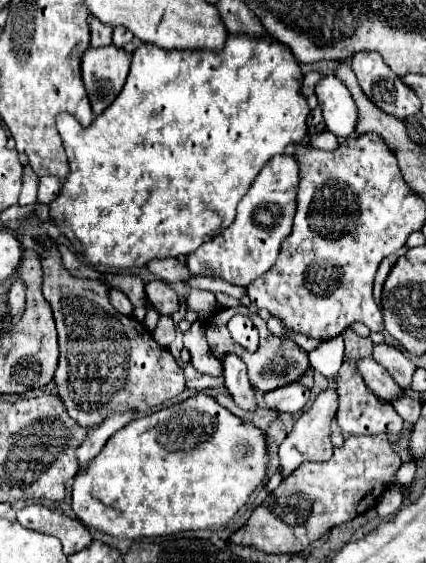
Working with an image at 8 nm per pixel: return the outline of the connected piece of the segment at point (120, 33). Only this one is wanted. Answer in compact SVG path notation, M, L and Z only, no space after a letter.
M115 27L113 29L113 43L117 47L123 47L125 43L129 43L133 39L133 33L129 29L123 29L123 27Z

